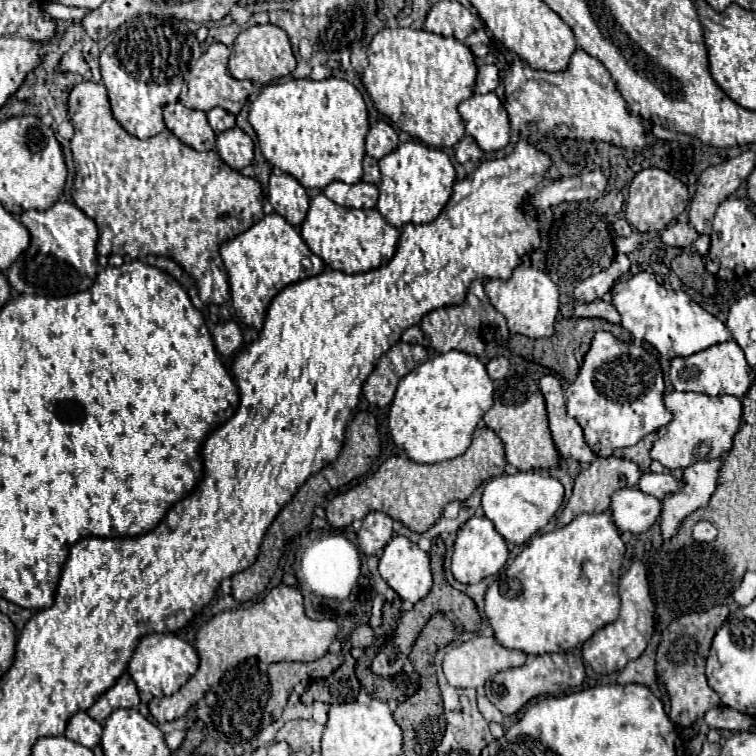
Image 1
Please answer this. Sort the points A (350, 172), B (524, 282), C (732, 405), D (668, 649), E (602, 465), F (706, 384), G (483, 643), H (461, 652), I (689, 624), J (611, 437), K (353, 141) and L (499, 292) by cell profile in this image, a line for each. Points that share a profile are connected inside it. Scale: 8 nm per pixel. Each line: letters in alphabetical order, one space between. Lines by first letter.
A K
B L
C
D I
E
F
G H
J

